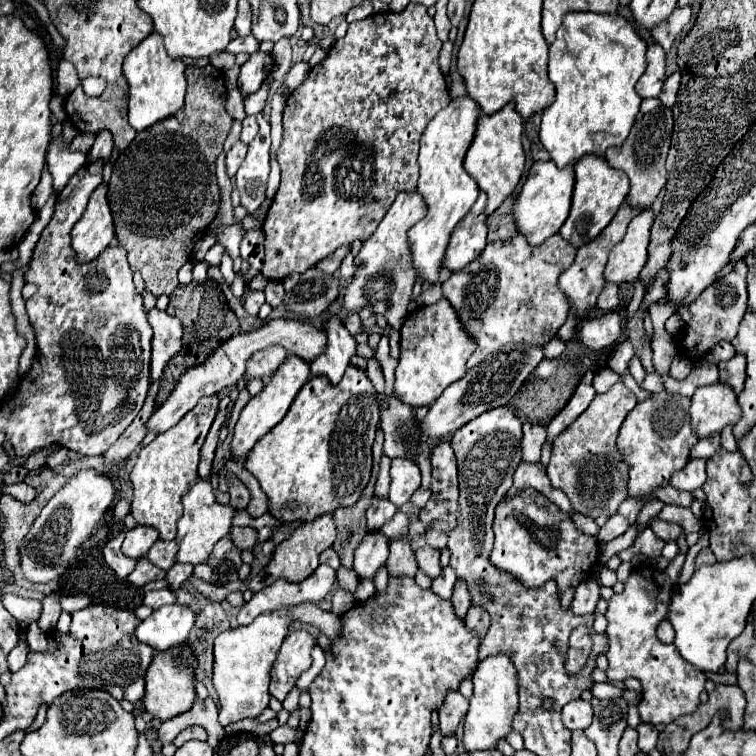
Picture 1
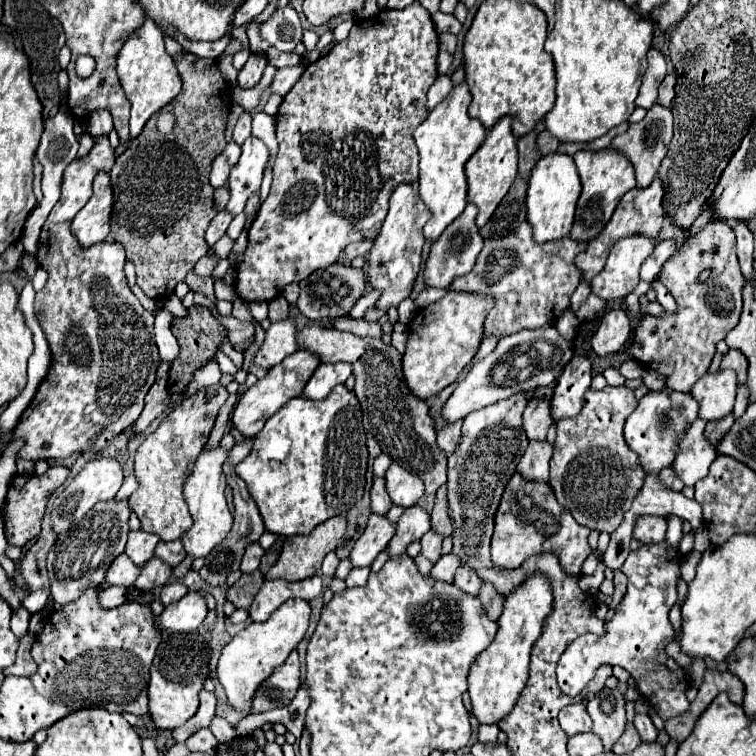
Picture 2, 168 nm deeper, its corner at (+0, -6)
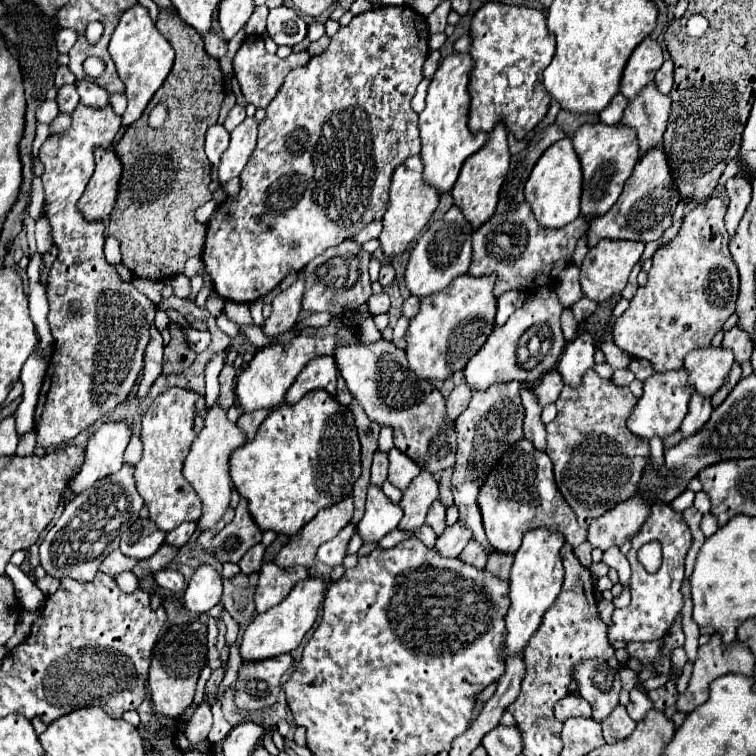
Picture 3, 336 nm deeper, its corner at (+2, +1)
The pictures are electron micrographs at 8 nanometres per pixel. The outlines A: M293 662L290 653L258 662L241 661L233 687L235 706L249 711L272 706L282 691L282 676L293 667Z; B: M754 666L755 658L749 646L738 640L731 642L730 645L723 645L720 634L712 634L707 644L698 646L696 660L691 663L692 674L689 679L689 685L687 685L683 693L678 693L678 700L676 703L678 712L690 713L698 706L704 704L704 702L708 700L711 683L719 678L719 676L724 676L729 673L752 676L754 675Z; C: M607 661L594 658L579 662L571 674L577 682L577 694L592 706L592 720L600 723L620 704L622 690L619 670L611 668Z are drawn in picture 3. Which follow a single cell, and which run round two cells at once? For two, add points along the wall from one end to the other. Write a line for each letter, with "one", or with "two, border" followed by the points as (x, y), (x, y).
A: one
B: one
C: one

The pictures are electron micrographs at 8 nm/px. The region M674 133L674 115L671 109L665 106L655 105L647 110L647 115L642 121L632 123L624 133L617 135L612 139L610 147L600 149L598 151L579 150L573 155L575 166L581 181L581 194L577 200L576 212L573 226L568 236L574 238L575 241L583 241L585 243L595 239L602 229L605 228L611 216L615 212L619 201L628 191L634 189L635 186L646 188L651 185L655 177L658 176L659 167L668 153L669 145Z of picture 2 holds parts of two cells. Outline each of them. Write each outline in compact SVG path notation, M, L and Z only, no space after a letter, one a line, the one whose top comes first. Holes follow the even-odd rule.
M655 102L655 105L647 110L647 115L642 121L632 123L629 129L612 139L610 148L630 161L635 170L637 186L646 188L658 176L659 167L668 153L673 133L674 115L671 109Z
M610 147L598 151L579 150L572 156L581 181L581 194L577 200L573 226L568 236L585 243L595 239L605 228L619 201L637 186L635 170L624 155Z

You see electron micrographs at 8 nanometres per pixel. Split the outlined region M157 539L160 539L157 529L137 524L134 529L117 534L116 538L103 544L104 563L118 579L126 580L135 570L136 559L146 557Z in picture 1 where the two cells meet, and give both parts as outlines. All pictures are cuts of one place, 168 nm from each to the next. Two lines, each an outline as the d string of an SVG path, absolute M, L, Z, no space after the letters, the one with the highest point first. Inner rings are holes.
M137 524L134 529L124 532L123 554L135 560L146 557L147 552L157 539L160 539L157 529Z
M117 534L116 538L106 542L102 547L104 563L114 571L115 576L120 580L126 580L136 567L136 560L123 554L123 541L124 534Z

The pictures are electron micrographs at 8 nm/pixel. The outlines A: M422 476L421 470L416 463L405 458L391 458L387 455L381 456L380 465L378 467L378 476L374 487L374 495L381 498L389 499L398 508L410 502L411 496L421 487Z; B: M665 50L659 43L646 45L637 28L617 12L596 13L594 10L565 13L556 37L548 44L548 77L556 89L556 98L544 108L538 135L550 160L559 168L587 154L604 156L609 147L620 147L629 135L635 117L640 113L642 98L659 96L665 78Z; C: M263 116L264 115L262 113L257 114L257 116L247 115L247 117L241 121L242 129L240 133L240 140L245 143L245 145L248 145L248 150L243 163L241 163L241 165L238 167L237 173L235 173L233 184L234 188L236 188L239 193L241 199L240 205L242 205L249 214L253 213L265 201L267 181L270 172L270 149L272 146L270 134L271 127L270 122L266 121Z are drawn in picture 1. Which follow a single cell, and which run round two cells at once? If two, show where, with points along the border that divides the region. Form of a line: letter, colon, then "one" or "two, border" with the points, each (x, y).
A: two, border (392, 460), (389, 466), (389, 488), (386, 498)
B: two, border (648, 46), (645, 49), (646, 67), (635, 83), (636, 92), (641, 98)
C: two, border (256, 116), (257, 132), (248, 145)

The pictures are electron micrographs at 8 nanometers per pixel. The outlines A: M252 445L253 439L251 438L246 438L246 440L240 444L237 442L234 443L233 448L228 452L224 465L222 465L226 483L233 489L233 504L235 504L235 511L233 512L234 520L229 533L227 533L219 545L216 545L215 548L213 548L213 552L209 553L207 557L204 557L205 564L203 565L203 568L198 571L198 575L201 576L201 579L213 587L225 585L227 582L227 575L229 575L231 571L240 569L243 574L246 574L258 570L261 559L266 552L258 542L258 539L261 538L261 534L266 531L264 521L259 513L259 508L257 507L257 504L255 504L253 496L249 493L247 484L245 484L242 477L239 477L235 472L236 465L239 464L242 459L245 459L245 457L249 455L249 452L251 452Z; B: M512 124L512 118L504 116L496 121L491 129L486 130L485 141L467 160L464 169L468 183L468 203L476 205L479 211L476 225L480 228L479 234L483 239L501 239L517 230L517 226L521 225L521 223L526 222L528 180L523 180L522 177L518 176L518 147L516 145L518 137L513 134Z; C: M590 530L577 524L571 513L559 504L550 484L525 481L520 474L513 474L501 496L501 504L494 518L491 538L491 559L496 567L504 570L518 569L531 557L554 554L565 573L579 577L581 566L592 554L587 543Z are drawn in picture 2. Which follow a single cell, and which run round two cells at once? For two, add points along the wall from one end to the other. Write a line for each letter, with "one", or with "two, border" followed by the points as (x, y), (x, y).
A: two, border (257, 541), (253, 541), (243, 551), (239, 565), (240, 568)
B: two, border (517, 175), (486, 223), (480, 228)
C: one

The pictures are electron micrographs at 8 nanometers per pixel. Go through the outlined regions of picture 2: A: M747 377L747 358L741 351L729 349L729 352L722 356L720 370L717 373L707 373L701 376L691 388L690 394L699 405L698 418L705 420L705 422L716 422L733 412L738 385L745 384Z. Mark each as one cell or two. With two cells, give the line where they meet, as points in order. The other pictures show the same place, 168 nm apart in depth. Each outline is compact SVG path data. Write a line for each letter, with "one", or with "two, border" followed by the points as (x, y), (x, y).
A: two, border (720, 370), (730, 368), (736, 374), (737, 385)

